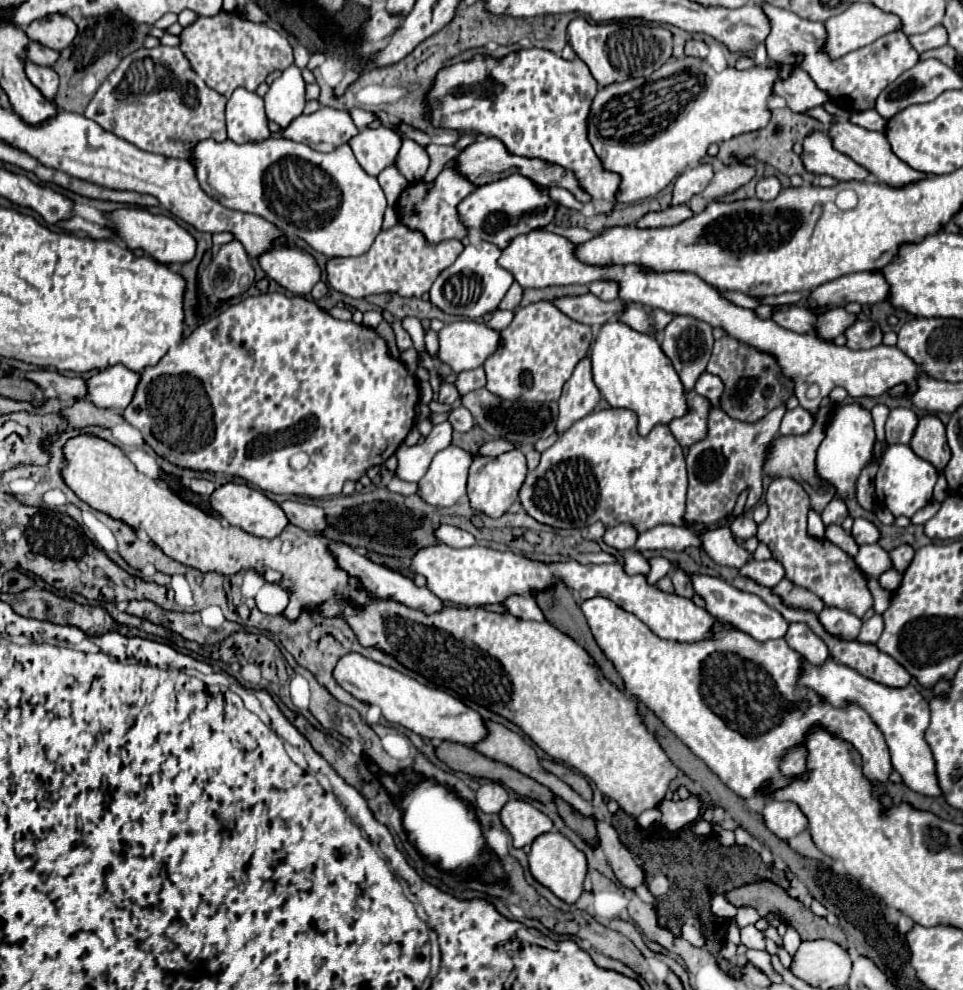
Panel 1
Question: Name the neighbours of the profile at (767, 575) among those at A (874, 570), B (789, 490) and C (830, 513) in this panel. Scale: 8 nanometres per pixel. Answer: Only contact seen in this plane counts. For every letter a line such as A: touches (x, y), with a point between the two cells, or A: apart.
A: apart
B: touches (781, 566)
C: apart

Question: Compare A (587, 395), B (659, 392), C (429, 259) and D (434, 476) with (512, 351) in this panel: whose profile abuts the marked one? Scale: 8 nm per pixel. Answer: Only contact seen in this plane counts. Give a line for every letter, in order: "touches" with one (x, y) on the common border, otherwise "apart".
A: touches (569, 377)
B: touches (591, 343)
C: apart
D: apart

